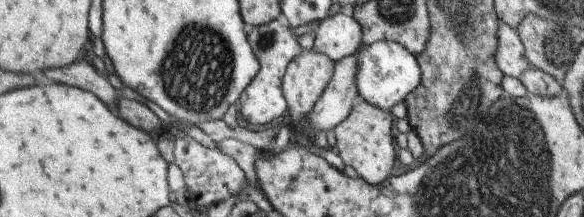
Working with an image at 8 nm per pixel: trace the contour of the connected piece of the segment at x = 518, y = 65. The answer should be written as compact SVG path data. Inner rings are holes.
M500 23L498 31L496 31L496 39L498 39L498 45L496 45L494 61L496 61L498 69L503 75L518 79L532 65L526 61L522 41L517 30Z

